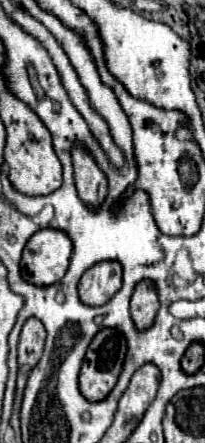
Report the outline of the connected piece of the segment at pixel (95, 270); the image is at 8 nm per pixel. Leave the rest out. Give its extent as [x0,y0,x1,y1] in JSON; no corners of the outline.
[78,261,122,307]

